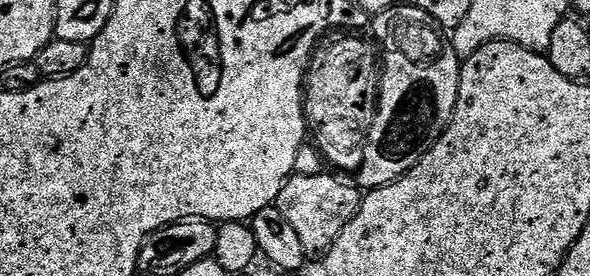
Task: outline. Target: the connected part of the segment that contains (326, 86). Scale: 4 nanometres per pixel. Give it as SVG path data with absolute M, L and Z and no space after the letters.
M349 34L346 40L337 40L330 48L318 47L314 51L309 67L305 73L303 85L303 107L305 123L312 133L311 140L318 152L342 173L356 173L361 167L362 153L358 151L369 137L373 119L377 113L377 98L379 95L379 56L373 53L373 48L365 40L356 40L356 35Z

